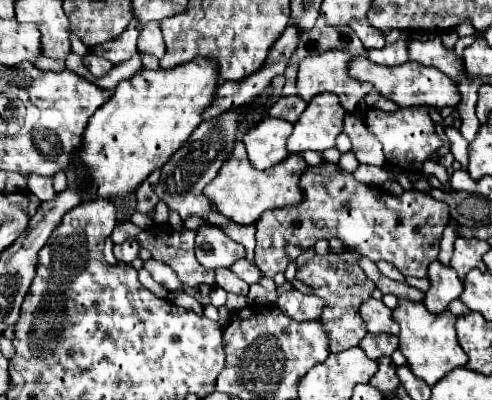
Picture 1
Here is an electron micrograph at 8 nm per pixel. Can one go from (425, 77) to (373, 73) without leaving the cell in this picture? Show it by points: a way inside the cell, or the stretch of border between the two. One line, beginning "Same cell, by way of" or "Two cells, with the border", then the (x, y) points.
Same cell, by way of (414, 87)

